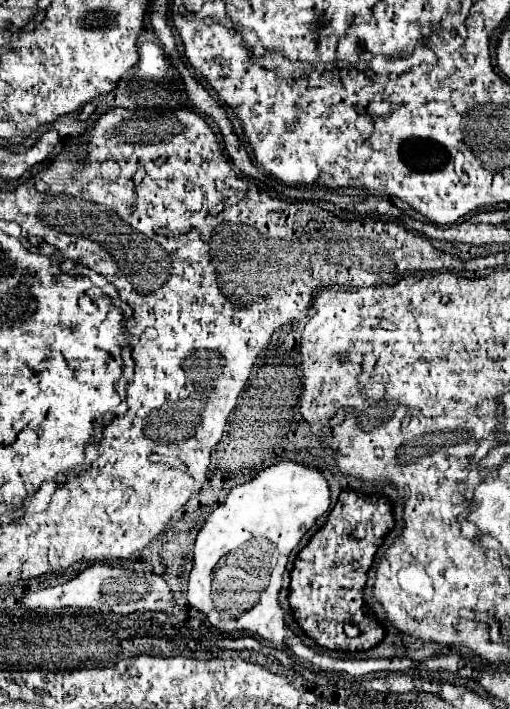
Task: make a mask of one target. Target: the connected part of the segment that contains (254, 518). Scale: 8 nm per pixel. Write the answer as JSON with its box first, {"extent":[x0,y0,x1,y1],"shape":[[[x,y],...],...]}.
{"extent":[187,460,331,669],"shape":[[[283,460],[279,464],[273,464],[261,470],[253,480],[231,488],[231,492],[227,494],[227,500],[207,518],[201,532],[197,534],[195,566],[189,576],[189,592],[187,592],[189,604],[197,608],[199,612],[203,612],[211,620],[211,624],[215,624],[217,628],[225,632],[245,630],[259,640],[284,643],[297,658],[306,660],[317,669],[317,658],[319,654],[321,656],[323,654],[305,645],[299,635],[289,629],[290,627],[284,621],[285,616],[283,616],[277,596],[281,592],[283,574],[287,570],[291,550],[299,544],[303,534],[315,526],[317,518],[329,510],[329,504],[331,504],[329,494],[331,494],[329,484],[319,468],[299,464],[293,460]]]}

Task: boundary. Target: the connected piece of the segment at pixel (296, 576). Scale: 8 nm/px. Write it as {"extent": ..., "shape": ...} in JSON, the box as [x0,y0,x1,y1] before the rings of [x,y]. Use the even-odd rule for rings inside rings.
{"extent":[289,490,393,652],"shape":[[[343,490],[333,512],[327,518],[327,524],[299,552],[295,568],[291,572],[289,604],[295,620],[305,630],[305,634],[323,648],[359,652],[377,646],[385,638],[385,628],[377,622],[377,618],[367,610],[363,602],[363,590],[367,582],[367,570],[373,564],[375,552],[393,526],[393,506],[387,498]],[[347,622],[359,626],[363,634],[349,638],[343,630]]]}

